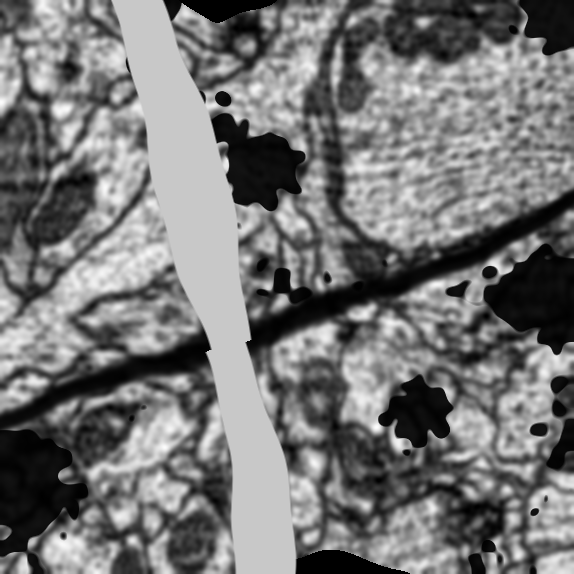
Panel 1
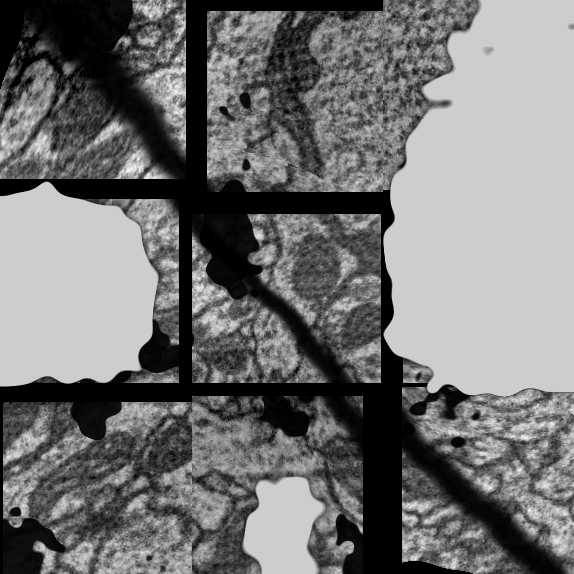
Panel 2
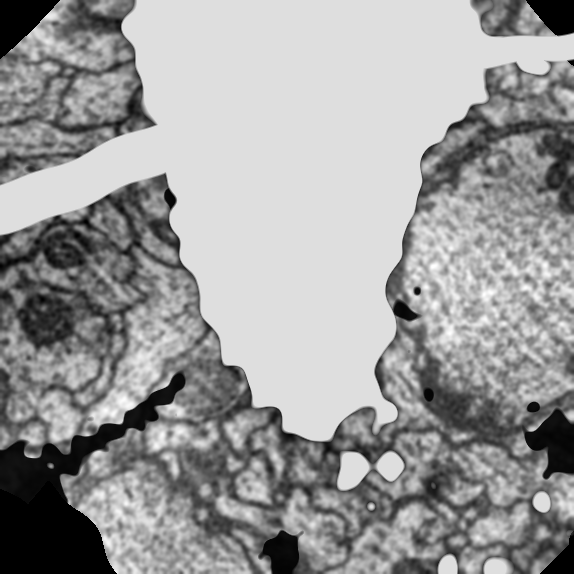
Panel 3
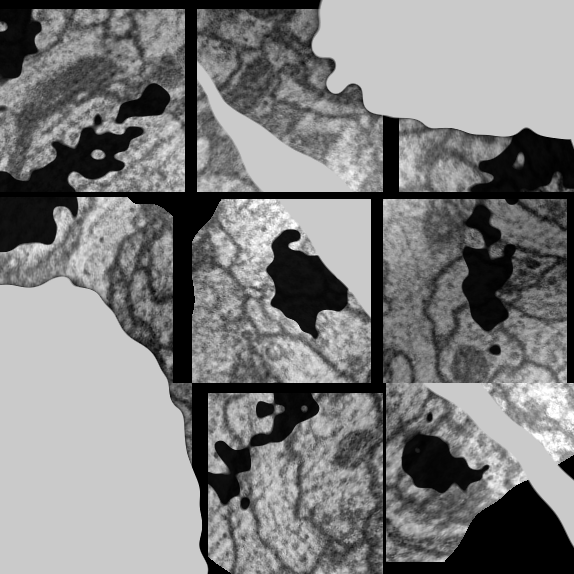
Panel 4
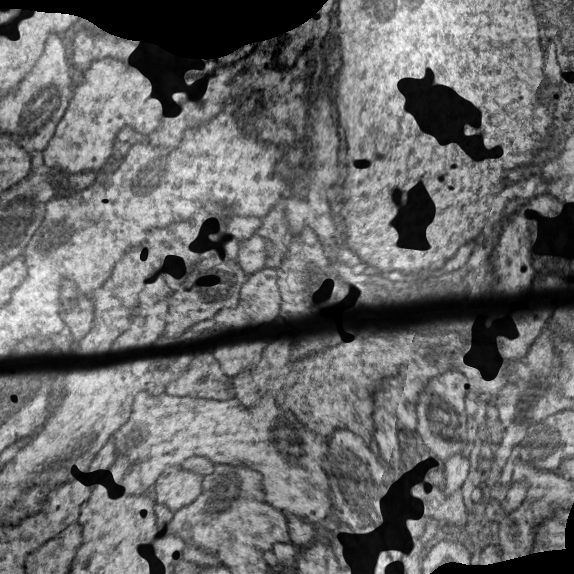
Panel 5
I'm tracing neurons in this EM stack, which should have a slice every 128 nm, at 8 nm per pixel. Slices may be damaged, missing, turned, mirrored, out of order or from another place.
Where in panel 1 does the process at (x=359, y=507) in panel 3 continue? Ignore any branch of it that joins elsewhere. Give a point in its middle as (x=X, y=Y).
(x=486, y=396)

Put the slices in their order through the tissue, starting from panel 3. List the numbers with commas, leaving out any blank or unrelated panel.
3, 1, 2, 5, 4

